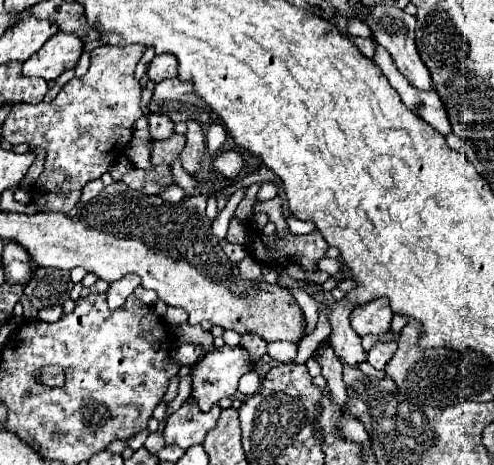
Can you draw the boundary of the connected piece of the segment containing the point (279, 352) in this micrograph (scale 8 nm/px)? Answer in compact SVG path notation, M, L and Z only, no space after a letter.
M277 341L277 343L269 343L267 345L267 355L279 363L293 363L295 359L295 345L287 343L287 341Z

